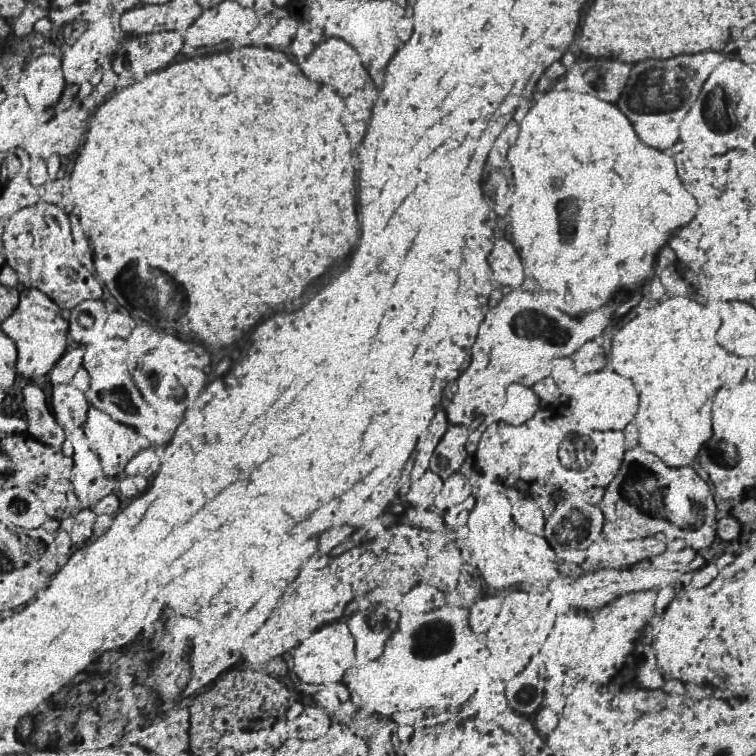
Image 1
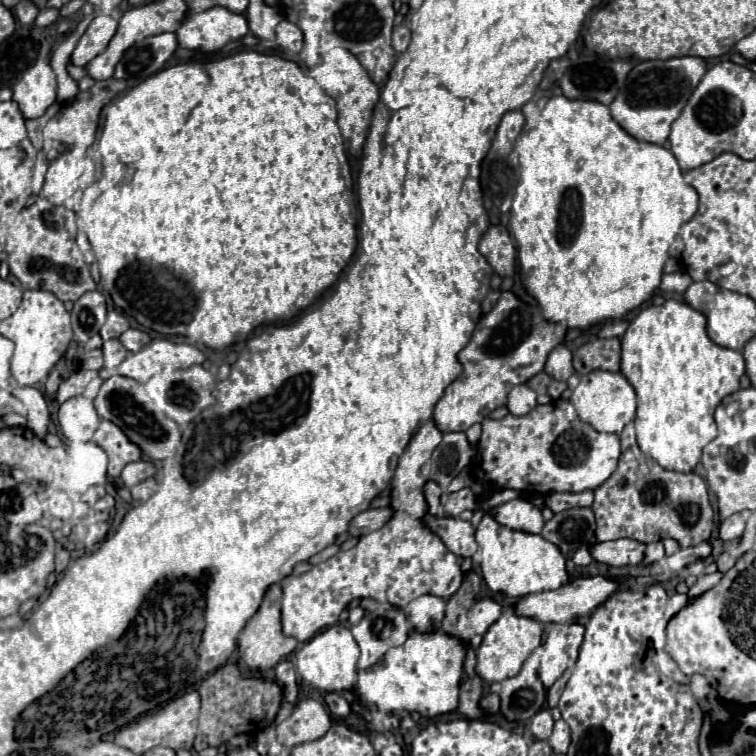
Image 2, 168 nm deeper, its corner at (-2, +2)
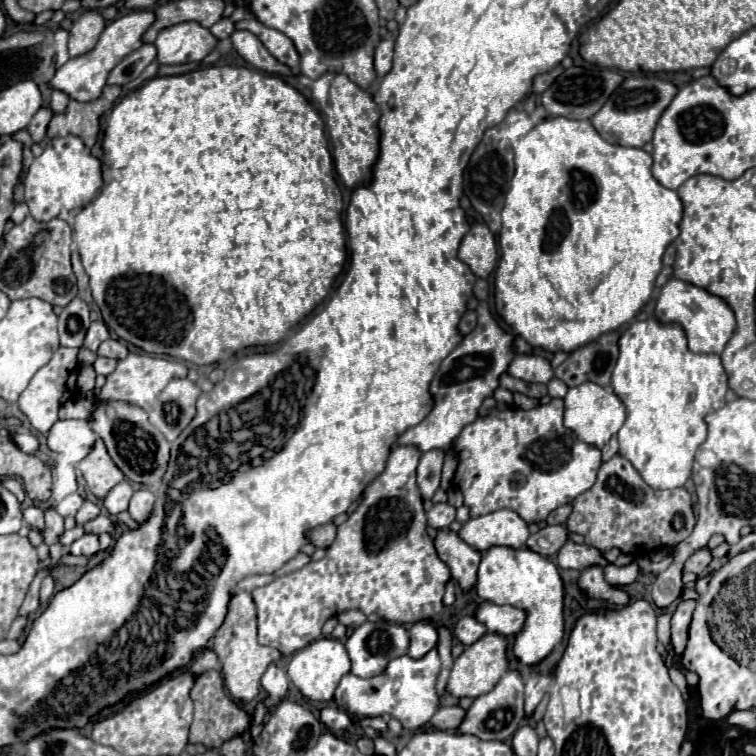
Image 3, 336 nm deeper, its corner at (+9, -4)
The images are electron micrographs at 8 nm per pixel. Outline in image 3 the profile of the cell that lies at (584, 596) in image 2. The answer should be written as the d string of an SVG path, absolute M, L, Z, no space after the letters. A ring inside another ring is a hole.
M484 602L476 610L476 618L486 624L490 632L502 636L514 636L524 628L526 612L514 606L498 606L492 602Z

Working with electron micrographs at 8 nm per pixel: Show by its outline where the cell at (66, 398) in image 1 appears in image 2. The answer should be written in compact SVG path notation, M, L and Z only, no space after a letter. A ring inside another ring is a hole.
M75 396L67 400L59 408L59 428L61 436L67 440L79 440L79 442L91 442L97 426L99 416L95 412L93 400L89 396Z

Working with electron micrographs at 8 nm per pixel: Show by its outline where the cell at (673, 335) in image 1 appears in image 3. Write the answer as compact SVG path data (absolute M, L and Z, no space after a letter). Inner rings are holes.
M648 318L648 320L634 320L628 324L628 328L620 334L618 340L618 348L620 348L620 356L616 362L616 368L612 372L612 388L616 392L616 396L624 402L626 406L626 422L618 432L618 442L620 442L620 456L624 456L626 460L632 462L632 466L644 476L644 480L652 486L652 488L678 488L684 486L686 480L690 478L690 470L692 470L692 460L694 460L694 452L698 450L698 446L706 440L706 424L704 424L704 416L722 408L726 404L726 390L728 390L728 376L724 372L724 366L720 362L720 358L716 354L694 354L688 350L688 340L686 340L686 332L680 324L662 324L656 318Z

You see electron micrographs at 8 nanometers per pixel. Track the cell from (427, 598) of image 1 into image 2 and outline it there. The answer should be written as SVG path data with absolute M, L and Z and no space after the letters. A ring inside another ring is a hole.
M425 594L417 600L413 600L405 608L405 614L417 632L437 632L441 628L441 620L445 616L445 602L437 596Z

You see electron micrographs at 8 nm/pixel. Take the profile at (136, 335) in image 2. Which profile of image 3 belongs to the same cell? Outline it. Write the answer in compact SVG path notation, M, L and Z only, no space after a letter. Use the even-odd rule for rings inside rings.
M110 338L110 340L106 340L104 344L100 344L100 348L98 348L96 354L98 354L98 356L108 356L108 358L120 360L120 358L126 358L126 356L128 356L128 348L126 348L120 340Z

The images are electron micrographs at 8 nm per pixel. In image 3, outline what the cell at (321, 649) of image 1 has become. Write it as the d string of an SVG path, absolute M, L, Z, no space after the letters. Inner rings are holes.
M318 638L310 642L306 648L294 654L286 672L288 672L288 678L298 686L298 690L306 698L314 702L330 702L334 698L334 690L338 688L340 678L350 672L350 660L348 660L344 642L336 638Z

